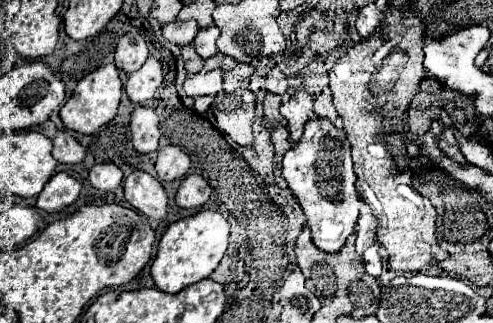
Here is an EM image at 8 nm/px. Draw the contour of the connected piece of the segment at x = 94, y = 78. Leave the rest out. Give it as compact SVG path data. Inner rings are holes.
M114 64L100 66L98 70L86 74L76 84L72 96L60 108L60 118L64 122L64 128L72 130L72 132L80 132L80 134L96 132L100 126L108 124L116 116L116 110L118 110L118 104L120 104L120 96L122 96L122 82L120 82L118 68Z

